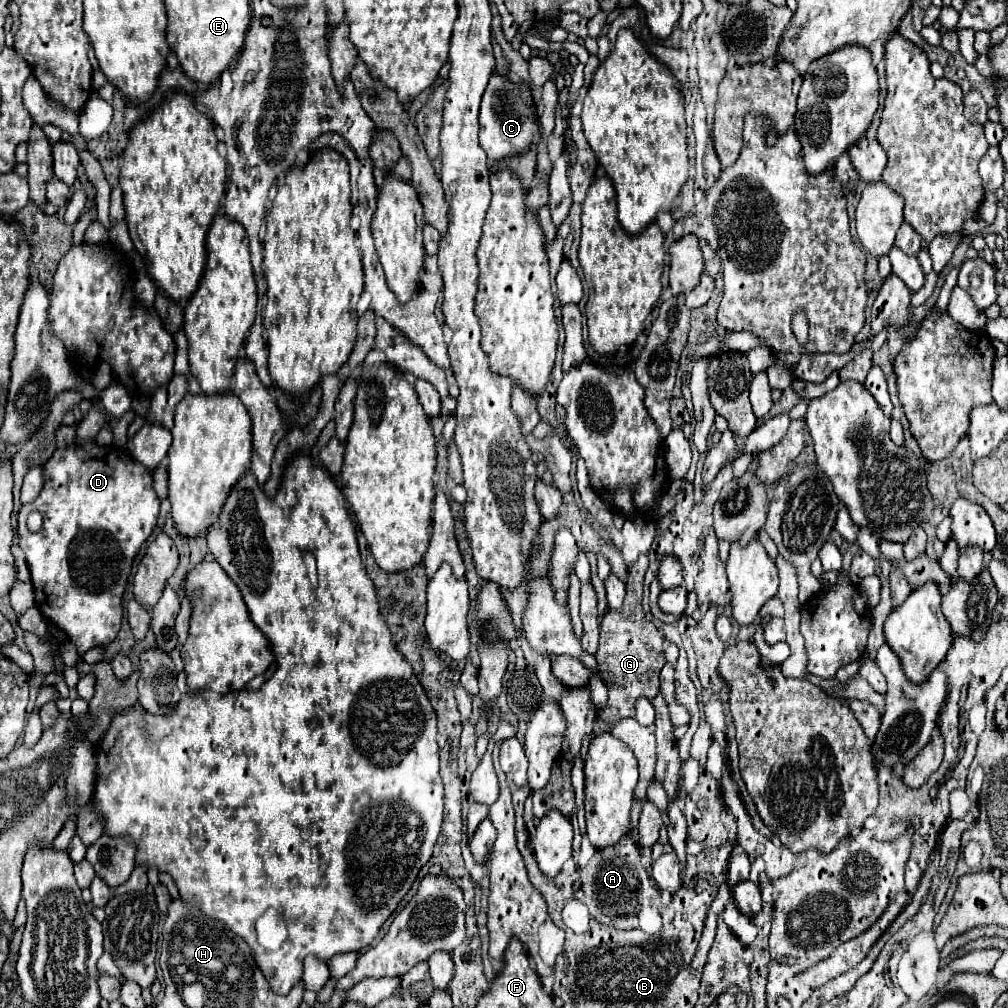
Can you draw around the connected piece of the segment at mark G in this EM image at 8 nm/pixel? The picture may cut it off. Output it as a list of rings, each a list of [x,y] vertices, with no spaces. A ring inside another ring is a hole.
[[[641,554],[633,566],[629,566],[627,596],[621,610],[607,610],[601,622],[601,640],[597,650],[597,664],[605,672],[605,684],[609,686],[609,706],[599,712],[603,720],[619,720],[633,716],[633,704],[637,698],[655,698],[659,694],[659,672],[665,664],[663,634],[645,618],[641,608],[643,576],[649,558]]]

